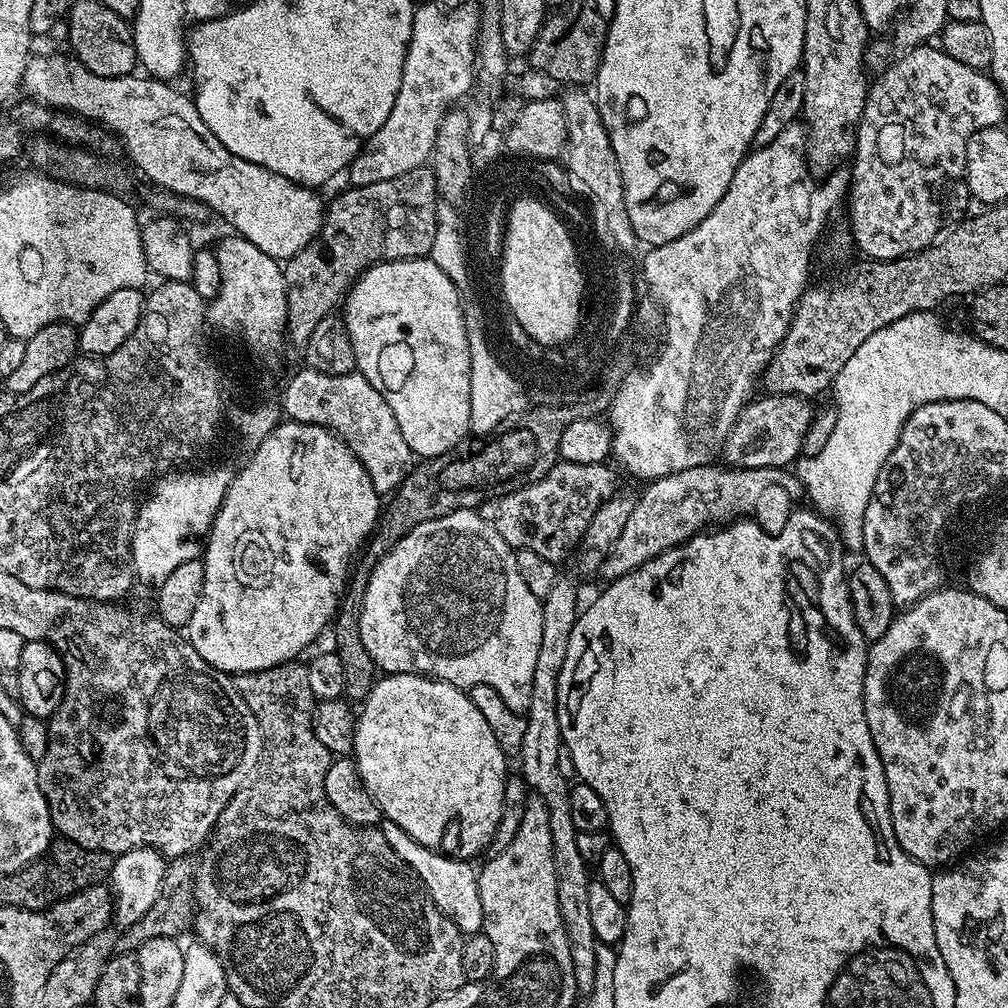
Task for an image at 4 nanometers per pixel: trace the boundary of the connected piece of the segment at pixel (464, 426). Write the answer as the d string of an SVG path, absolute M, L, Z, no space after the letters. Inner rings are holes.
M429 258L419 260L388 260L385 264L375 264L373 268L368 268L352 284L352 289L342 301L342 315L344 325L350 334L350 342L354 346L354 358L356 359L356 371L386 398L386 406L394 414L398 422L398 430L402 430L402 438L406 438L406 446L410 446L413 457L431 458L446 454L454 446L458 446L460 441L469 435L470 403L468 396L468 348L464 348L464 328L460 328L460 317L463 306L456 298L458 290L454 282L450 280Z

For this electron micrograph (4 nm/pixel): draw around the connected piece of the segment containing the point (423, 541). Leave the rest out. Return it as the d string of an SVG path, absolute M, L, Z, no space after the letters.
M463 508L414 526L376 563L368 579L366 598L360 607L360 637L362 646L366 646L381 673L414 672L421 676L431 676L434 680L445 680L447 684L465 690L474 686L490 686L498 690L502 702L506 702L510 710L524 714L530 706L530 689L534 687L534 665L538 663L538 646L542 646L543 609L541 597L530 594L530 586L526 586L526 582L522 582L522 574L518 574L515 551L499 536L494 526L490 526L480 517L479 511Z

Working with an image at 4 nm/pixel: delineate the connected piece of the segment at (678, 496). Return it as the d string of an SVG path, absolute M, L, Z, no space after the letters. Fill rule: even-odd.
M709 462L700 468L691 468L670 474L666 478L658 478L647 485L641 496L635 497L636 505L630 510L630 518L626 526L622 526L622 534L614 538L614 546L600 563L599 575L611 582L630 574L638 566L650 562L666 550L677 548L705 531L715 520L731 522L748 518L757 510L752 507L752 484L756 484L754 469L724 467L715 468Z

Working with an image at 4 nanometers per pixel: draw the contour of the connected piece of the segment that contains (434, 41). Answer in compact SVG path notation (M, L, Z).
M462 2L457 8L450 8L445 11L439 3L436 4L420 4L414 14L414 26L410 34L410 42L408 43L408 53L406 54L406 62L402 66L402 86L398 86L398 98L394 98L394 110L390 110L390 118L386 118L386 122L382 122L379 130L365 142L360 153L352 159L352 163L346 169L346 176L349 176L351 183L355 186L370 186L370 182L386 182L386 178L398 178L398 174L406 174L415 168L423 168L429 163L432 155L432 147L436 141L438 134L438 126L442 122L442 118L447 114L448 109L453 107L460 99L467 94L472 88L472 80L478 76L478 37L482 32L482 19L480 20L480 12L474 5L468 2Z

